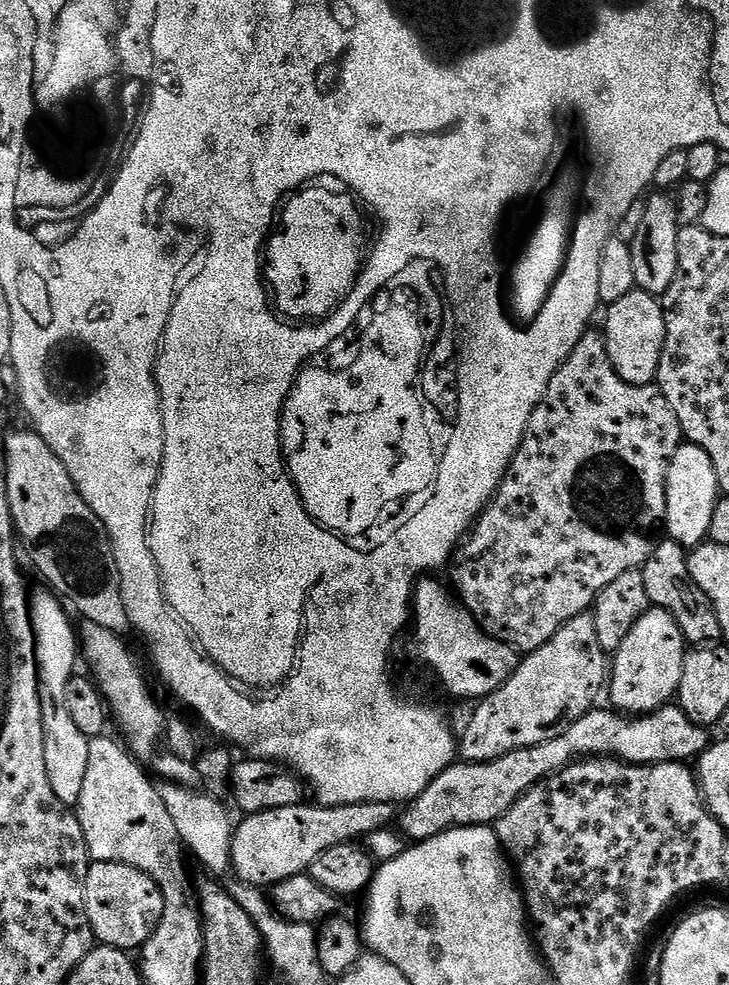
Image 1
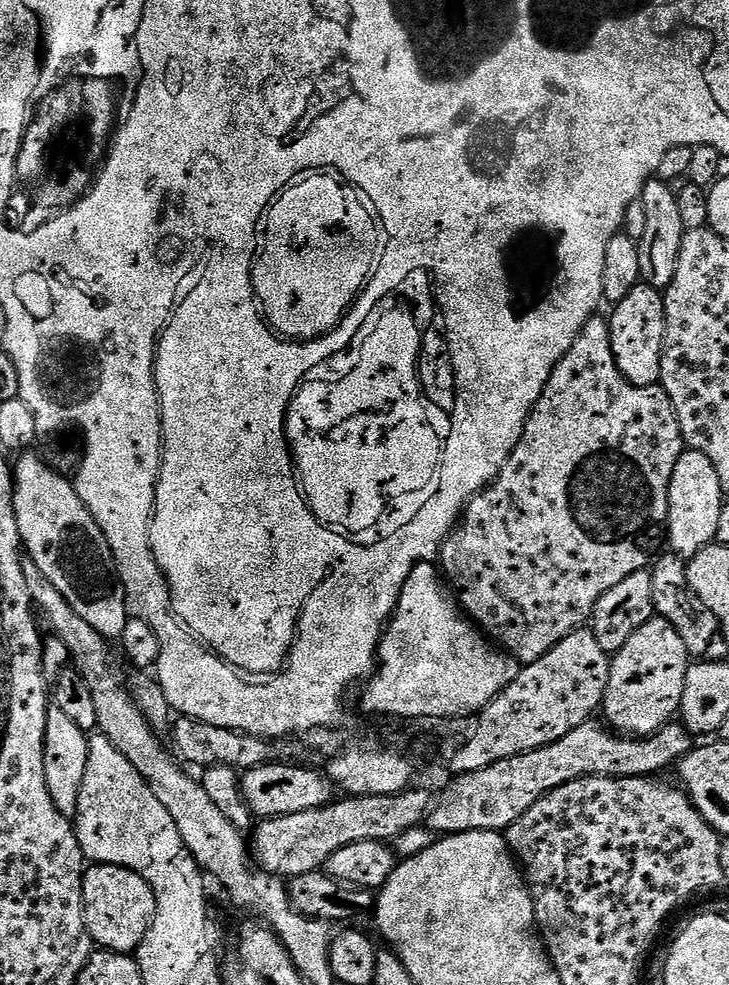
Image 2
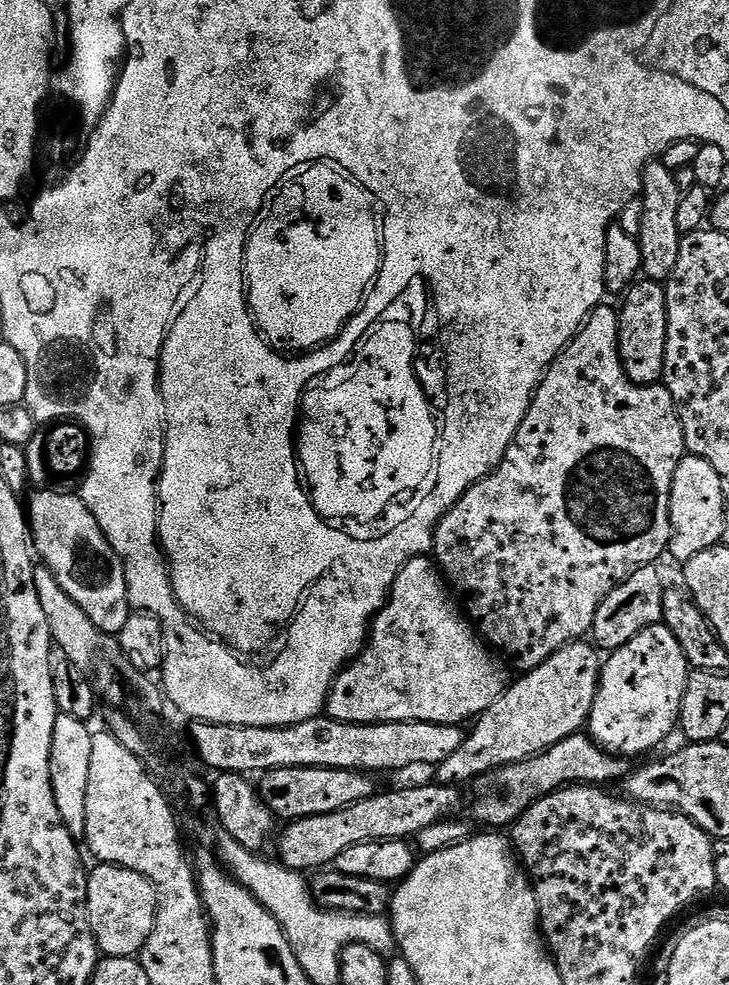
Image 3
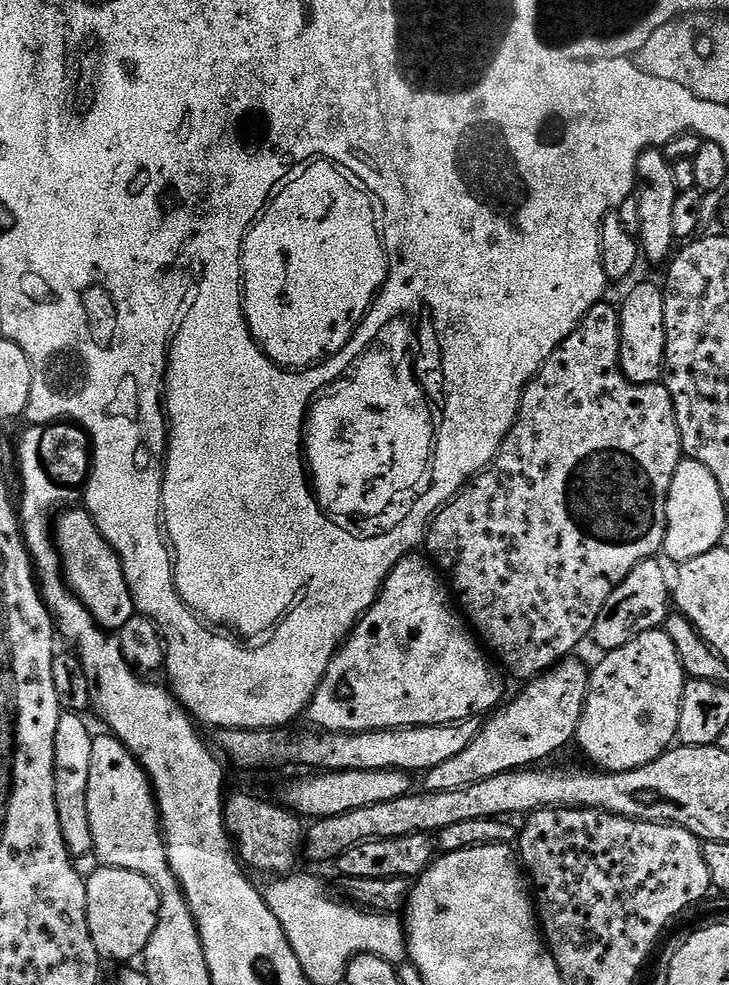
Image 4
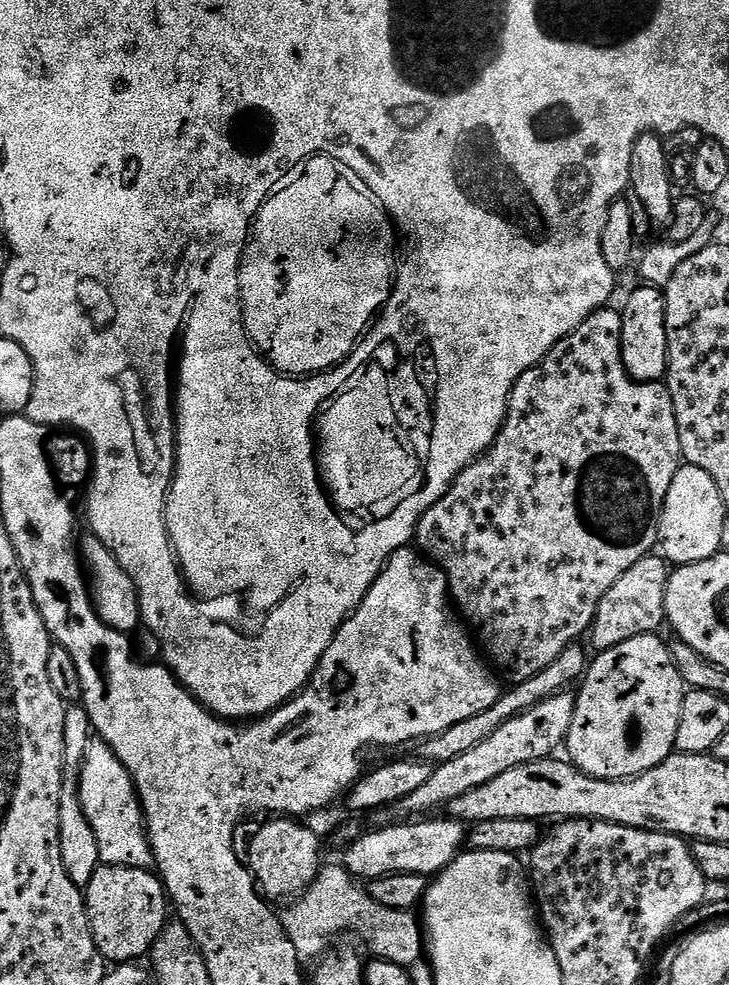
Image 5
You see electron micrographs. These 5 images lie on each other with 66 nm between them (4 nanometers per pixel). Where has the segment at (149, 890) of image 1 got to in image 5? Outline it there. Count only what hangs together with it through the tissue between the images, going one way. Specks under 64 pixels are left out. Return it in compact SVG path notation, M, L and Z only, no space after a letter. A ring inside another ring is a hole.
M103 865L94 878L90 878L84 902L88 906L88 921L98 950L105 961L117 965L139 961L139 956L147 957L170 916L170 901L164 885L159 875L147 868Z

